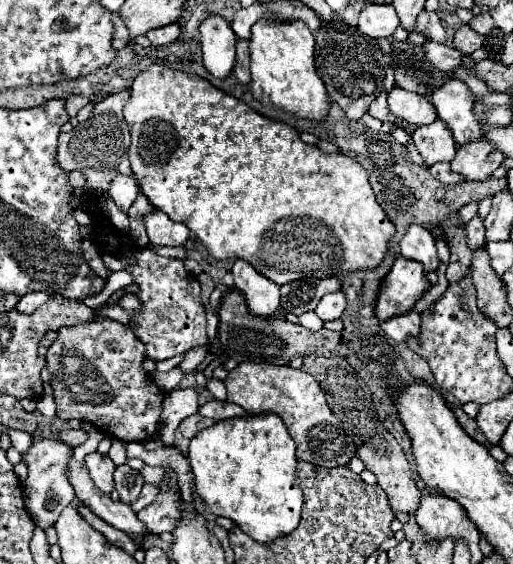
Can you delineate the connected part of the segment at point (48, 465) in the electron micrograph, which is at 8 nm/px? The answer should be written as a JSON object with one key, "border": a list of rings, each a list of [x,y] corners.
{"border":[[[41,439],[41,441],[33,441],[31,449],[23,455],[23,461],[29,467],[29,477],[25,481],[23,493],[25,493],[25,507],[27,513],[31,515],[33,523],[41,529],[49,529],[55,525],[57,517],[61,515],[61,511],[75,499],[73,487],[65,477],[67,471],[67,459],[71,455],[71,447],[53,439]]]}

